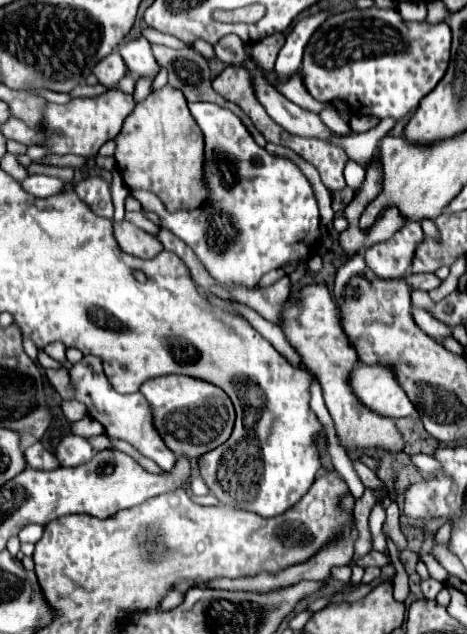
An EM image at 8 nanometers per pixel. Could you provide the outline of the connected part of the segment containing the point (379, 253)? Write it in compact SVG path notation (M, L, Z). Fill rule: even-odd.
M406 222L388 242L372 246L366 250L366 266L378 278L402 278L410 270L412 254L422 242L424 234L418 222Z

